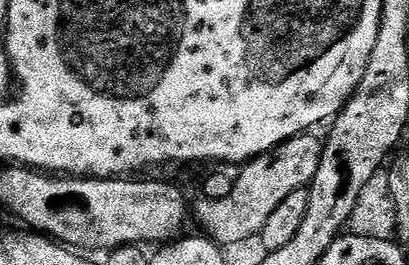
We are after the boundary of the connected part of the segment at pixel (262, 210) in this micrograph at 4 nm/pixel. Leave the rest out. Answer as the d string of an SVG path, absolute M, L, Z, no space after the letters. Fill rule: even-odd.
M300 135L283 141L275 149L262 153L254 161L248 161L237 173L233 191L226 199L209 199L203 197L193 205L193 221L200 225L202 232L210 237L216 245L239 245L242 241L258 238L265 227L269 215L293 191L307 189L317 167L321 167L323 141L315 135Z

